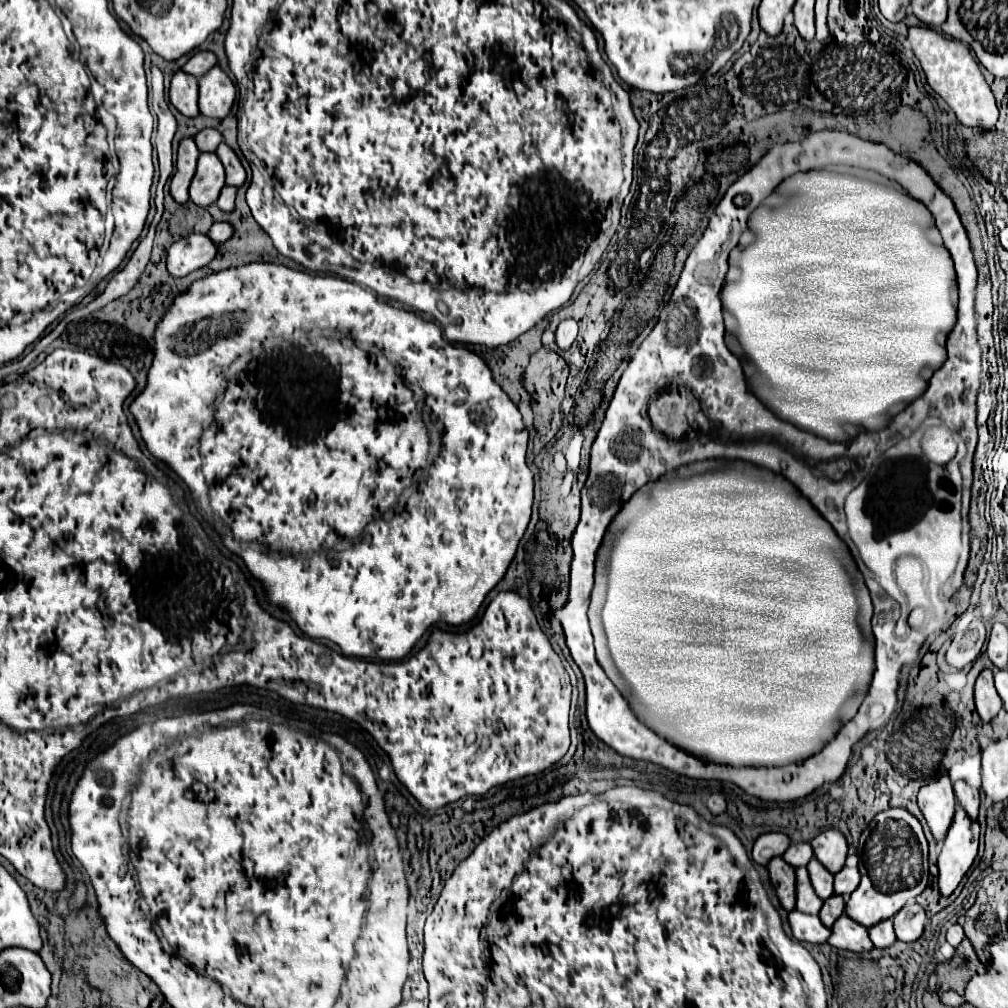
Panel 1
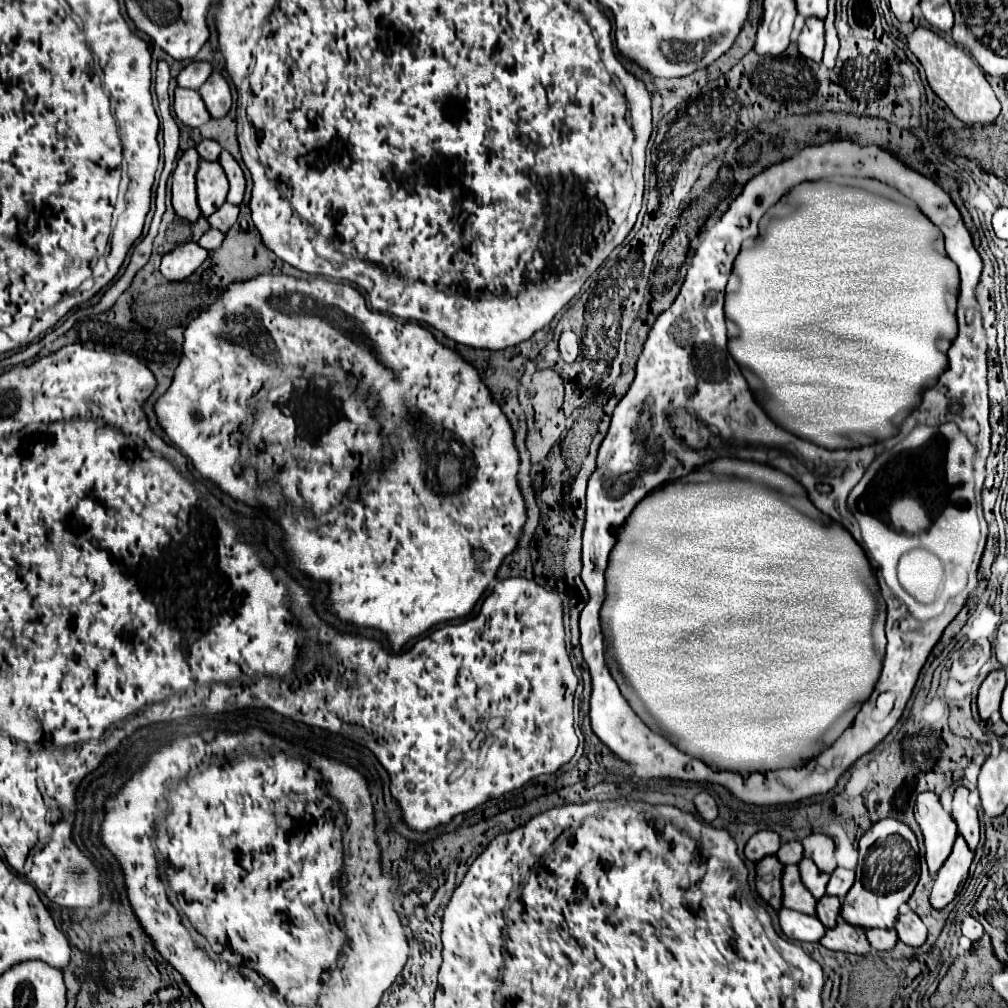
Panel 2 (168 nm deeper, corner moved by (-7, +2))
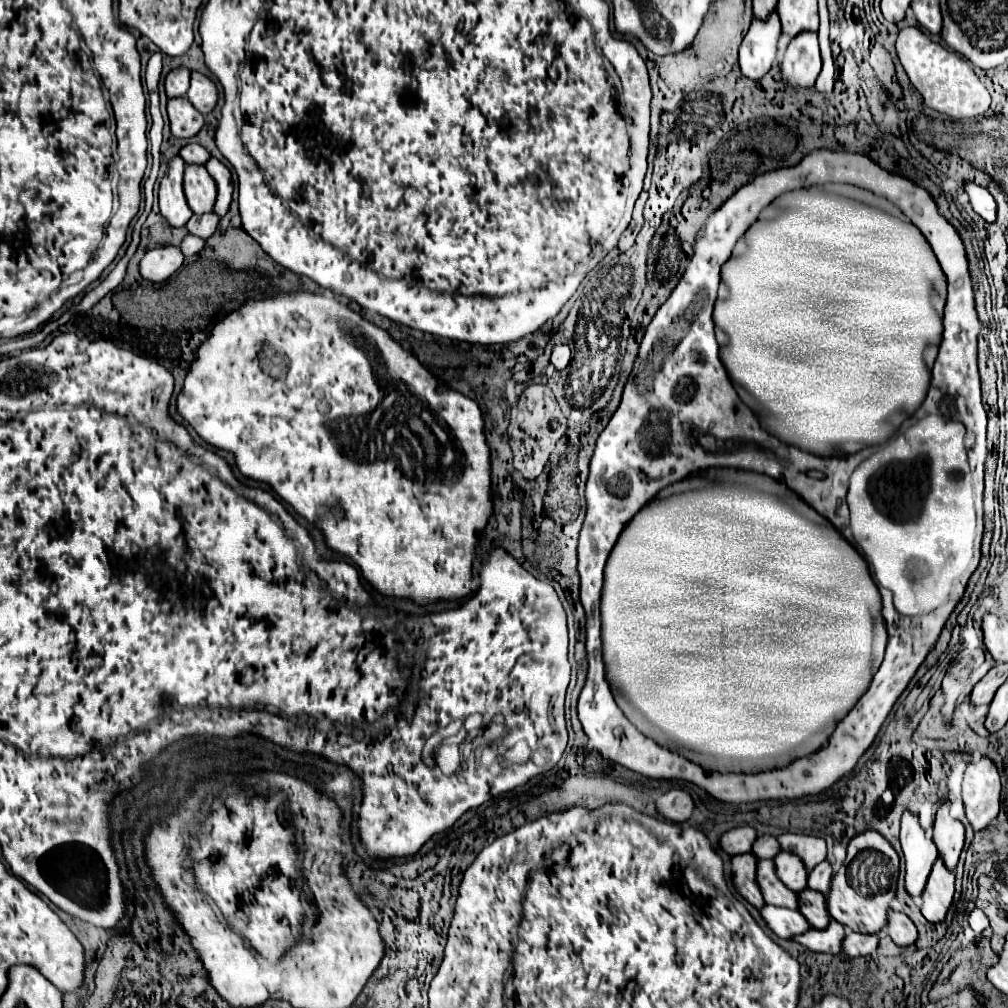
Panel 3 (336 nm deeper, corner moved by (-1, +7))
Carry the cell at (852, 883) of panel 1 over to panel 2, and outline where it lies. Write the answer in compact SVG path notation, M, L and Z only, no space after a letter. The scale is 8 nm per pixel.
M836 868L830 874L828 886L826 886L826 894L828 896L836 896L836 898L844 898L846 892L852 888L854 884L854 870L846 870L846 868Z

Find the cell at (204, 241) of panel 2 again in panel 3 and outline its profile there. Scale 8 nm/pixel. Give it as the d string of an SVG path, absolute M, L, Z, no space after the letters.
M186 235L184 241L182 241L182 245L180 245L180 249L182 249L184 255L196 255L196 253L200 253L204 249L204 245L206 245L206 241L202 237Z

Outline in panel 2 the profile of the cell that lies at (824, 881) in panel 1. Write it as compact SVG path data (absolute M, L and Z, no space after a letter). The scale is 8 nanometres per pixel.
M802 858L800 862L800 876L802 876L802 884L806 884L806 888L810 890L810 894L820 900L824 894L826 894L826 884L828 884L828 878L830 874L822 874L816 864L808 858Z

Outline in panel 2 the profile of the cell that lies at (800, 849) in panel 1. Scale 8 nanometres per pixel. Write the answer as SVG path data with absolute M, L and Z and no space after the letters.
M784 842L778 852L776 858L782 864L798 864L802 860L802 844L800 842Z

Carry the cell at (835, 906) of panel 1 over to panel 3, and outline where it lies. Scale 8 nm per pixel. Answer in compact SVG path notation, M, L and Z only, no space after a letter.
M804 889L798 893L798 911L808 919L814 929L822 929L828 925L830 915L826 909L826 897L814 889Z

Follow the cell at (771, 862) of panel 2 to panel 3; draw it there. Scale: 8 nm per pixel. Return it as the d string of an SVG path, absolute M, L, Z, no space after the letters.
M754 853L732 857L732 881L738 893L756 909L762 909L766 903L756 881L756 867L758 867L758 857Z

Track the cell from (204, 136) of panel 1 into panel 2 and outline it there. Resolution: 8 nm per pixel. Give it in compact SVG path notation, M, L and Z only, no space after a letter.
M202 140L200 144L196 144L196 150L198 150L198 154L200 154L202 160L214 162L214 160L218 160L222 148L220 148L220 144L214 142L214 140Z

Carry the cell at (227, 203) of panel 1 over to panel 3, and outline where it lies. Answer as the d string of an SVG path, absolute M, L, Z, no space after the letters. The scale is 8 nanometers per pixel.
M210 211L210 213L204 213L204 215L194 215L194 217L186 223L186 227L188 227L188 231L190 231L192 235L198 235L198 237L202 237L202 239L208 239L210 235L214 235L220 219L222 219L220 215L214 215L214 211Z

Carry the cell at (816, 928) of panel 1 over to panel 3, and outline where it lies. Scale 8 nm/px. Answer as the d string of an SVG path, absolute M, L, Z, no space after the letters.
M764 905L760 913L762 913L764 921L768 923L768 927L782 939L796 937L802 931L810 929L808 919L804 919L804 915L800 911L792 911L792 909L784 909L784 907L776 907L776 905Z

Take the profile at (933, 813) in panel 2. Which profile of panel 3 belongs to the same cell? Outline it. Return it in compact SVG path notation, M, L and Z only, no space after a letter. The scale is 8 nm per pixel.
M904 811L900 843L906 859L906 891L912 897L918 897L926 885L934 861L938 859L936 843L920 825L918 813Z

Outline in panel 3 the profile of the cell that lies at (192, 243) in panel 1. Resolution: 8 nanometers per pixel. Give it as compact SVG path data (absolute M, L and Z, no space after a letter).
M166 245L150 249L140 261L140 273L150 281L166 281L184 263L184 253L180 247Z

